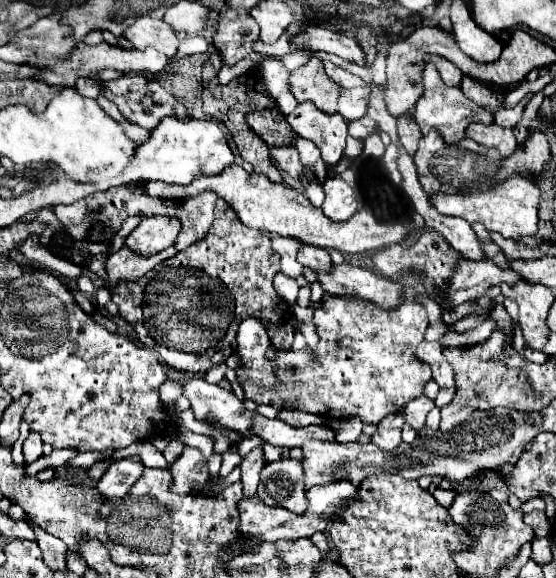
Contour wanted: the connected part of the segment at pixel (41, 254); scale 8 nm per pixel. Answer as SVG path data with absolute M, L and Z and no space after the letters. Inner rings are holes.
M33 233L27 241L23 241L23 245L19 247L19 251L21 251L29 261L33 261L35 265L39 265L41 269L49 269L49 271L53 271L53 273L57 273L57 275L61 275L61 277L77 279L77 277L83 273L83 269L81 269L79 265L75 265L75 263L71 263L71 261L65 261L65 259L53 255L49 249L41 247L41 245L39 245L39 235L35 235L35 233Z

